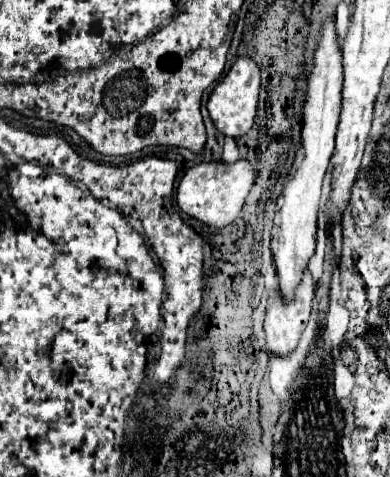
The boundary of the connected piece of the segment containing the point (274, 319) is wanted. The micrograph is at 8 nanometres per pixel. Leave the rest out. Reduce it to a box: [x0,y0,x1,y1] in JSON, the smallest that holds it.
[264,272,316,356]

